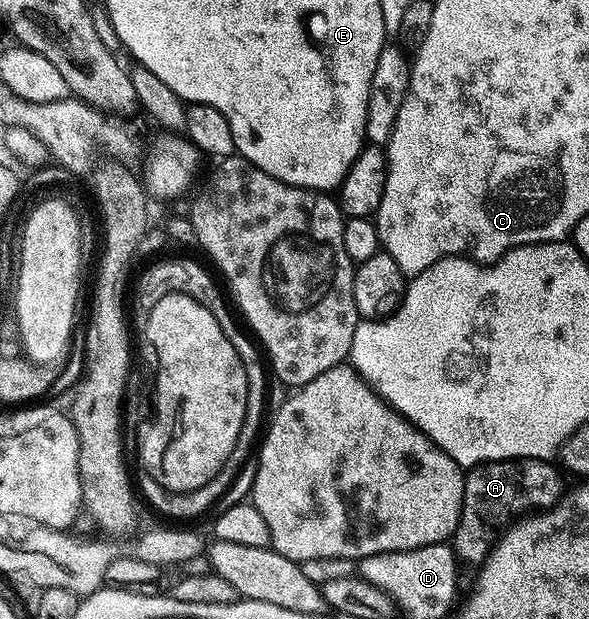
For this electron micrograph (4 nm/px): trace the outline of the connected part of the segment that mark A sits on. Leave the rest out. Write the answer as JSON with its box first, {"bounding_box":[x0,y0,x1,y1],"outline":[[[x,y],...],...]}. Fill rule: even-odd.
{"bounding_box":[451,459,563,564],"outline":[[[500,459],[494,463],[479,463],[465,471],[461,516],[451,536],[453,553],[462,564],[485,562],[499,538],[496,527],[504,528],[514,517],[556,504],[563,494],[562,472],[553,465],[548,459]]]}

